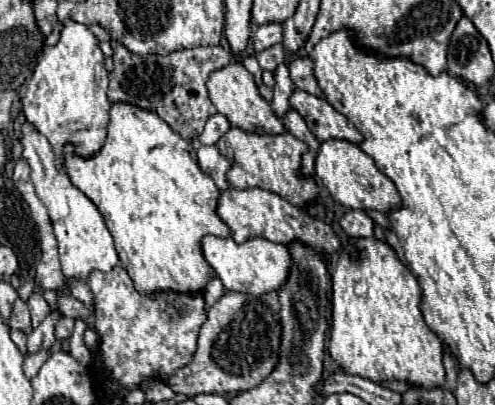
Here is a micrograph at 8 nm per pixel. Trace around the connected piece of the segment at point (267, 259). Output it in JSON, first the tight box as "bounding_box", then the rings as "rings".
{"bounding_box":[202,235,292,295],"rings":[[[206,235],[202,237],[202,255],[228,291],[240,291],[250,295],[278,291],[286,283],[292,265],[292,257],[286,245],[272,243],[264,237],[250,237],[244,243],[236,243],[232,237],[222,239],[214,235]]]}

